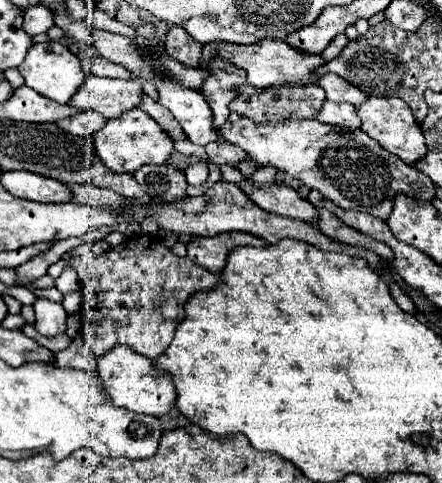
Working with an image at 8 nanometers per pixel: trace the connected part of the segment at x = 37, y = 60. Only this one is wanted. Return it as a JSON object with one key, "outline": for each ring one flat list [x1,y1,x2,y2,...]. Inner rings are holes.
{"outline":[[54,40,44,42,44,44,34,44,28,50,24,62,18,66,18,70,24,76,26,86,30,86,38,94,42,94,50,100,56,100,60,104,66,104,82,88,82,82,86,80,86,72,82,70,80,58,76,54,72,54,66,46,62,46,60,42,54,42]]}

